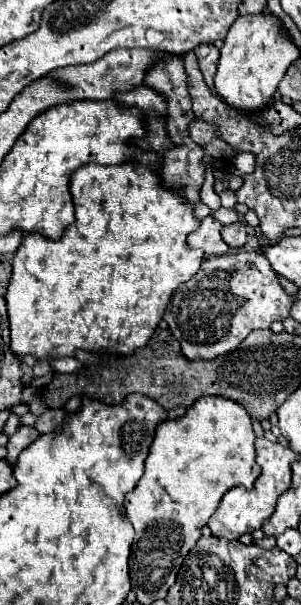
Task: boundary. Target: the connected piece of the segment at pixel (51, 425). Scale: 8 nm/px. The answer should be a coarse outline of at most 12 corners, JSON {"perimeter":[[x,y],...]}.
{"perimeter":[[48,409],[36,421],[40,433],[64,423],[62,409]]}

